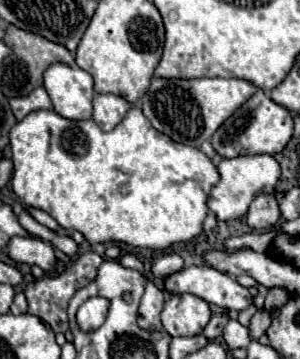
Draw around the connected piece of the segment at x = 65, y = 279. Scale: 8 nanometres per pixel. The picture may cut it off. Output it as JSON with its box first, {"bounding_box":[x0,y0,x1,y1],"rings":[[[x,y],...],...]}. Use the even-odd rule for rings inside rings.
{"bounding_box":[24,253,102,333],"rings":[[[82,253],[66,271],[62,271],[58,275],[46,275],[42,279],[36,279],[36,281],[28,283],[26,289],[24,289],[26,299],[28,299],[28,313],[30,315],[34,313],[42,321],[46,321],[56,333],[68,331],[68,315],[66,315],[68,303],[70,303],[72,295],[76,293],[76,289],[88,285],[94,279],[94,273],[98,271],[100,263],[102,263],[100,255],[96,255],[96,253]]]}

